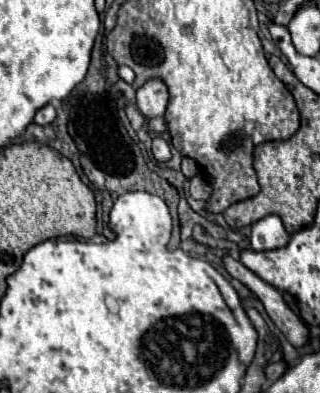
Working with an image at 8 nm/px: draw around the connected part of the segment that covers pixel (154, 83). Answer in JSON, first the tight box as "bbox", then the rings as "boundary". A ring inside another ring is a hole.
{"bbox":[136,78,168,118],"boundary":[[[150,78],[144,86],[138,88],[136,104],[144,118],[164,116],[168,106],[168,86],[158,78]]]}

